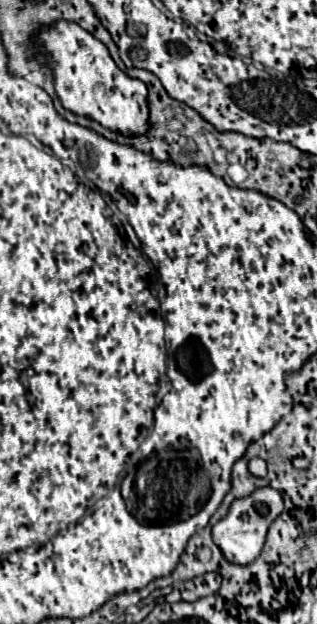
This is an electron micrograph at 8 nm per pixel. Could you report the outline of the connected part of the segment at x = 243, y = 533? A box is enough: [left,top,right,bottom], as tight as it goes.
[212,487,284,565]

